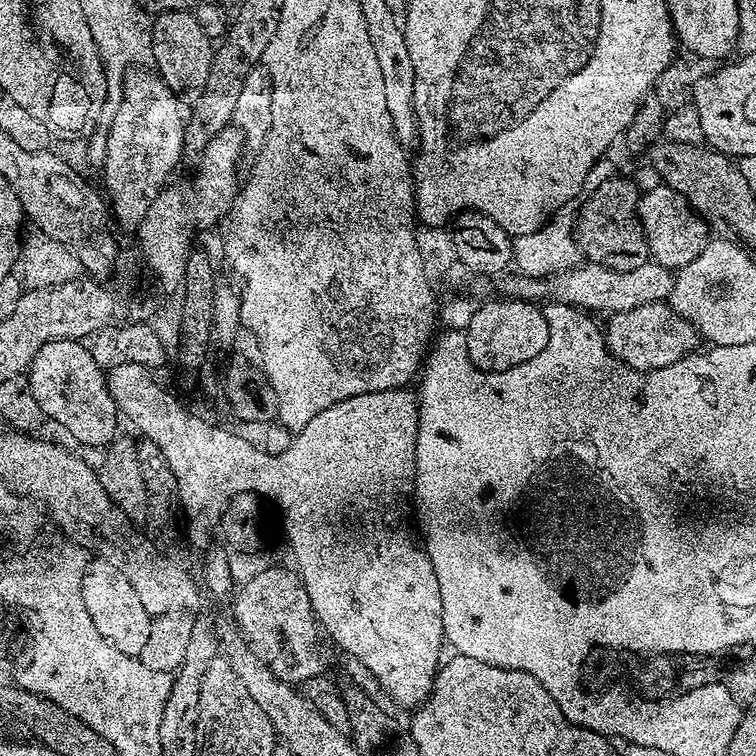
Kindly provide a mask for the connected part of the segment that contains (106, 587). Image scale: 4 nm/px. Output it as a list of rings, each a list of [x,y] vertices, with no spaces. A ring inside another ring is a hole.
[[[96,558],[85,567],[82,578],[82,602],[86,606],[86,614],[90,614],[90,622],[94,622],[94,630],[127,656],[139,657],[142,646],[146,646],[146,638],[150,638],[150,626],[154,619],[142,606],[134,586],[130,586],[130,578],[118,570],[109,560]]]

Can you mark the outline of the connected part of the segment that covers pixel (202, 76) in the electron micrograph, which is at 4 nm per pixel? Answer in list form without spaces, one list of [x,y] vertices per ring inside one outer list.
[[[164,10],[159,13],[160,16],[152,24],[152,34],[150,30],[150,40],[152,36],[152,56],[156,59],[154,65],[155,71],[164,79],[166,86],[171,92],[177,94],[196,94],[203,87],[204,83],[210,75],[212,64],[214,42],[202,30],[202,26],[198,26],[195,15],[188,10]]]

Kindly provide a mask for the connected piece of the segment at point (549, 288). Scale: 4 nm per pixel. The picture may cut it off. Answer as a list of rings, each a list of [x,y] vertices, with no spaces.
[[[591,262],[583,265],[585,268],[569,267],[555,278],[543,276],[526,276],[512,274],[509,280],[504,280],[500,288],[505,297],[513,300],[527,300],[529,302],[548,302],[553,298],[557,304],[577,306],[592,312],[616,312],[612,314],[632,314],[649,304],[657,303],[660,296],[665,295],[666,289],[673,283],[674,276],[661,264],[649,262],[638,266],[634,270],[614,270],[601,264]]]

